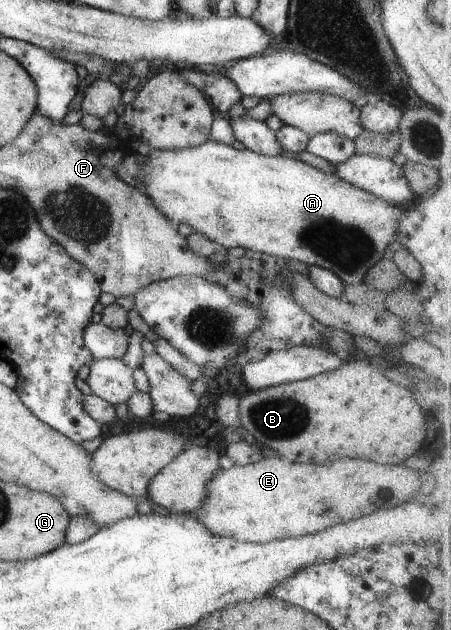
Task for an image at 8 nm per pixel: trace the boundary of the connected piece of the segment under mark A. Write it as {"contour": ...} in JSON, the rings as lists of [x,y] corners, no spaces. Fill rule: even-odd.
{"contour":[[[208,139],[200,146],[178,149],[177,151],[168,149],[144,149],[144,156],[146,157],[145,172],[143,173],[143,183],[145,186],[145,195],[148,195],[152,202],[164,213],[164,216],[171,220],[171,223],[178,227],[179,224],[189,224],[194,233],[200,233],[207,236],[210,240],[216,241],[221,249],[240,246],[247,251],[256,251],[264,254],[269,254],[283,259],[298,260],[304,262],[309,267],[319,266],[320,268],[332,271],[342,282],[346,284],[360,284],[367,272],[380,259],[384,258],[384,254],[388,244],[392,244],[397,240],[397,233],[399,232],[399,222],[407,215],[408,210],[405,204],[393,203],[386,199],[380,198],[367,190],[362,190],[345,180],[342,180],[336,173],[326,173],[312,165],[297,160],[286,152],[282,155],[267,157],[266,155],[256,154],[248,149],[236,150],[230,145],[224,143],[217,143]]]}

